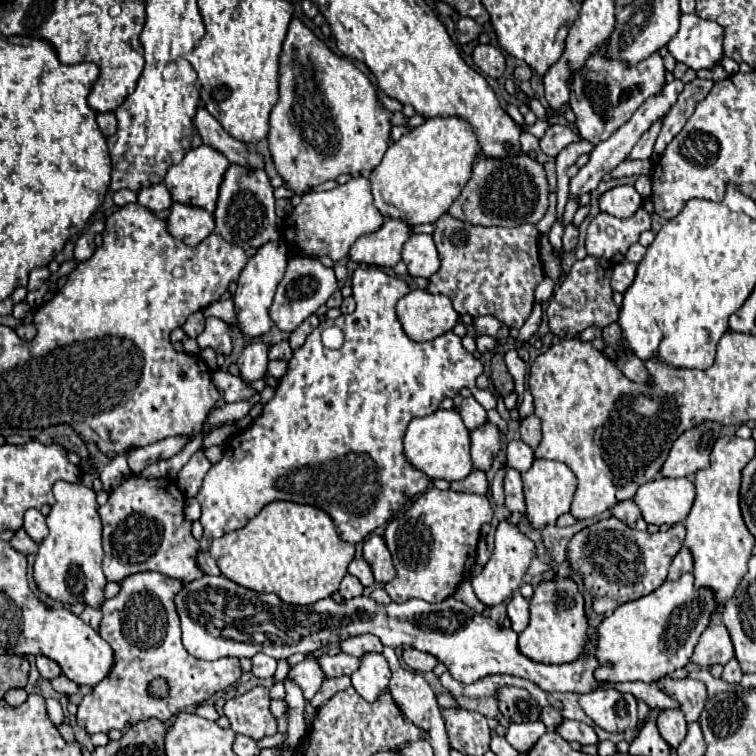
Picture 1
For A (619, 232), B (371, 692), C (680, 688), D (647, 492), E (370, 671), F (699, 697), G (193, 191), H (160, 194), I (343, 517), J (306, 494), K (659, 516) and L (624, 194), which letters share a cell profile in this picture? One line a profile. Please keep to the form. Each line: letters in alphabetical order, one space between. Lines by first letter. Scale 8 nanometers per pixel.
A
B E
C F
D K
G
H
I J
L

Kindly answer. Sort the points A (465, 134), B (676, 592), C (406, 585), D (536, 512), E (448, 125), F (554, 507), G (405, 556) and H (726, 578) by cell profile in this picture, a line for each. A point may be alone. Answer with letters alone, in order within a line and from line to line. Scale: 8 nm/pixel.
A E
B
C G
D F
H

